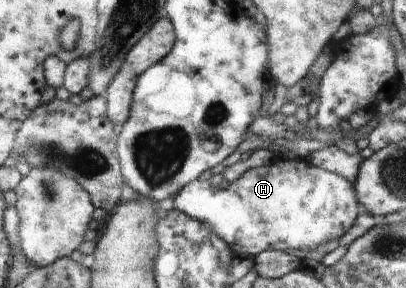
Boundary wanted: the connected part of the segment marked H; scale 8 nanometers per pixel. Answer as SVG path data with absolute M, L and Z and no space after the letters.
M277 157L270 165L248 169L233 182L212 186L207 180L193 179L173 197L174 210L184 212L207 225L220 239L226 241L231 257L244 253L254 258L266 250L284 252L288 249L314 249L342 237L361 212L353 185L342 175L320 169L307 159Z

